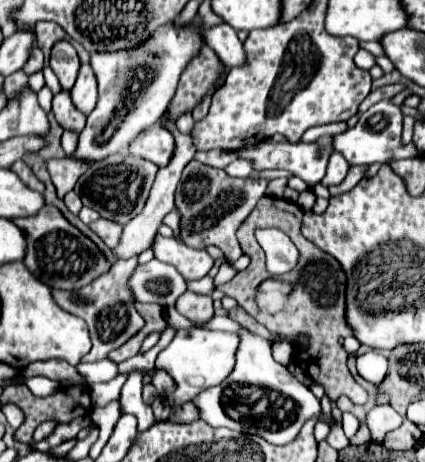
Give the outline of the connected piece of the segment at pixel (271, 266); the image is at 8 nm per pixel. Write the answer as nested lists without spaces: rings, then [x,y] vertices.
[[[276,228],[258,229],[255,237],[265,253],[266,267],[271,275],[279,276],[296,266],[298,250],[283,231]]]

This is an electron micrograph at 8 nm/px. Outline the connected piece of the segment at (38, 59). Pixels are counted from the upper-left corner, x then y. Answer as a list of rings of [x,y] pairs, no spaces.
[[[40,48],[38,50],[34,50],[34,54],[28,58],[28,62],[26,62],[26,66],[24,66],[24,72],[30,76],[30,74],[34,74],[34,72],[40,72],[42,70],[42,62],[44,62],[44,56],[42,56],[42,52],[40,52]]]

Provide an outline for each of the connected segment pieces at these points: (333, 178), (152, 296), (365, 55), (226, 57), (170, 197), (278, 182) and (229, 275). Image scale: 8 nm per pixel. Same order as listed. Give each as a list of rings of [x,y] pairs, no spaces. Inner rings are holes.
[[[334,152],[334,154],[330,156],[328,172],[326,172],[326,176],[324,176],[322,184],[324,184],[324,186],[340,184],[344,178],[346,178],[346,174],[348,174],[348,170],[350,170],[350,168],[352,168],[352,164],[350,164],[350,162],[346,162],[346,158],[344,158],[340,152]]]
[[[150,260],[128,278],[128,288],[138,302],[156,302],[160,306],[174,306],[178,296],[186,290],[182,274],[160,260]]]
[[[360,50],[356,54],[356,58],[354,58],[354,64],[358,68],[362,68],[362,70],[370,70],[374,66],[374,56],[370,52],[366,52],[366,50]]]
[[[226,22],[204,30],[204,32],[202,32],[202,40],[204,40],[206,46],[210,46],[210,48],[216,52],[216,56],[218,56],[228,68],[240,66],[240,64],[242,64],[242,58],[246,58],[246,56],[242,54],[242,42],[238,40],[236,30],[230,28]]]
[[[162,116],[162,124],[174,134],[174,144],[176,144],[176,146],[174,146],[174,154],[172,154],[172,158],[170,158],[170,162],[158,170],[158,176],[156,176],[156,180],[154,180],[154,186],[152,186],[152,192],[150,192],[150,196],[148,196],[148,202],[146,202],[144,210],[142,210],[134,220],[130,220],[130,222],[124,226],[120,244],[112,250],[118,260],[120,260],[120,258],[126,260],[126,258],[138,256],[138,254],[142,254],[146,248],[150,248],[150,242],[154,240],[154,236],[156,236],[156,232],[158,232],[158,226],[162,224],[164,216],[174,208],[174,190],[177,189],[178,182],[180,182],[180,174],[182,174],[184,166],[186,166],[186,164],[194,158],[194,154],[196,154],[194,144],[190,142],[190,136],[182,134],[172,120],[168,120],[166,116]]]
[[[276,178],[276,180],[270,180],[266,194],[268,194],[270,198],[282,198],[282,194],[284,194],[286,186],[288,186],[288,180],[286,180],[286,178]]]
[[[222,262],[220,272],[218,272],[218,276],[214,278],[214,288],[218,288],[220,284],[224,284],[224,282],[232,280],[232,278],[234,278],[234,274],[236,274],[236,270],[234,270],[234,268],[230,268],[226,262]]]

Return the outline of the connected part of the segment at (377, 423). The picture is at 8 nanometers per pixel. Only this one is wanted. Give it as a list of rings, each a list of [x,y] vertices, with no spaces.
[[[376,406],[366,414],[366,426],[372,430],[372,436],[380,442],[380,438],[397,429],[404,420],[391,406]]]

